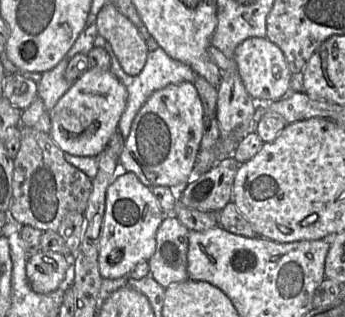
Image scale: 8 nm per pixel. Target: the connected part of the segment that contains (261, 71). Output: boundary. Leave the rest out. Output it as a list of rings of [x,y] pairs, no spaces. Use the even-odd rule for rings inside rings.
[[[251,37],[235,50],[234,61],[246,91],[256,102],[273,102],[291,92],[292,72],[282,50],[267,37]]]

